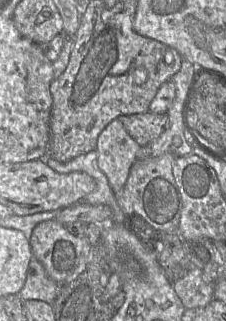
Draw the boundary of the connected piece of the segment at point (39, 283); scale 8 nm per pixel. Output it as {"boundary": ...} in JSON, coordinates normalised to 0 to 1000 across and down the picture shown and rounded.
{"boundary":[[[146,794],[128,816],[111,885],[80,919],[97,938],[186,935],[235,950],[265,891],[212,860],[190,826]]]}

